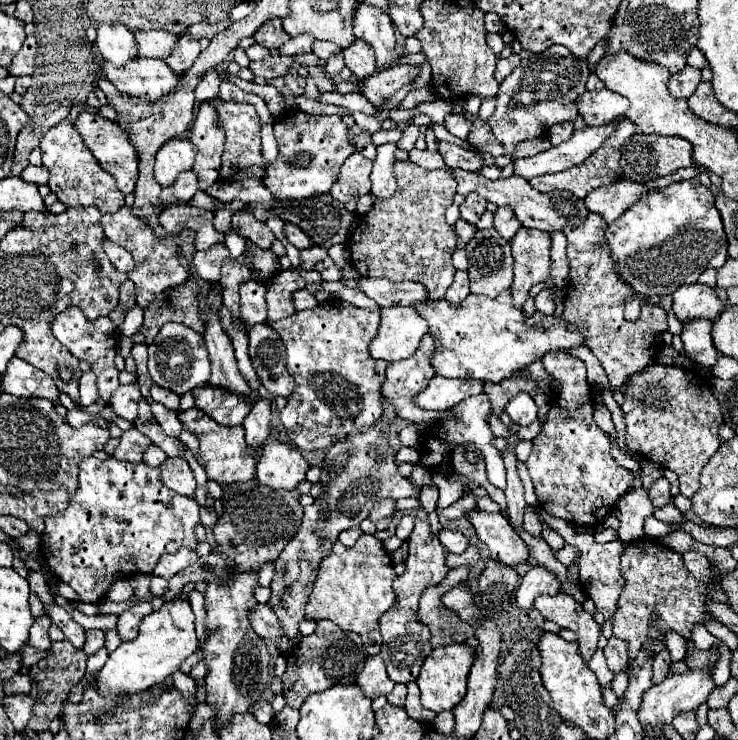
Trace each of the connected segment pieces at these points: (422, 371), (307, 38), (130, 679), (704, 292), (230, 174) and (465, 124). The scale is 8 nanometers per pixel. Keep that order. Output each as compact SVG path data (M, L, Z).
M426 334L420 342L420 348L406 360L402 362L392 362L388 368L386 368L386 380L382 384L382 396L384 396L384 406L394 406L394 412L398 418L402 420L408 420L408 422L414 422L414 424L428 424L428 422L434 422L434 420L448 419L452 416L450 410L438 412L429 410L420 410L416 404L414 404L414 396L418 392L422 392L426 386L428 386L428 380L434 376L434 370L430 368L430 358L434 354L434 338L430 334Z
M302 34L302 36L294 36L290 38L286 44L282 44L282 48L278 48L280 54L284 56L294 56L294 54L302 54L302 52L310 52L314 38L310 34Z
M184 600L164 604L160 612L152 612L142 620L140 632L134 640L122 642L108 656L108 662L96 674L96 690L100 696L124 696L144 692L150 686L168 680L194 650L198 650L198 640L194 632L194 612L190 604Z
M684 284L678 288L674 294L674 304L672 310L676 318L686 324L692 320L716 320L722 312L722 302L718 300L716 292L710 286L700 286L700 284Z
M220 98L210 100L214 108L218 110L218 122L222 124L222 130L226 132L226 148L222 154L222 166L218 174L218 184L224 182L236 182L236 180L248 180L248 178L264 178L268 162L262 156L262 144L260 144L260 118L256 114L256 108L250 104L238 104L238 102L224 102Z
M450 112L450 114L444 118L444 126L446 126L446 130L448 130L452 136L456 136L456 138L460 138L460 140L466 140L466 138L468 138L468 132L470 132L470 128L472 128L472 122L468 120L468 116L466 116L464 112L458 112L458 114Z

